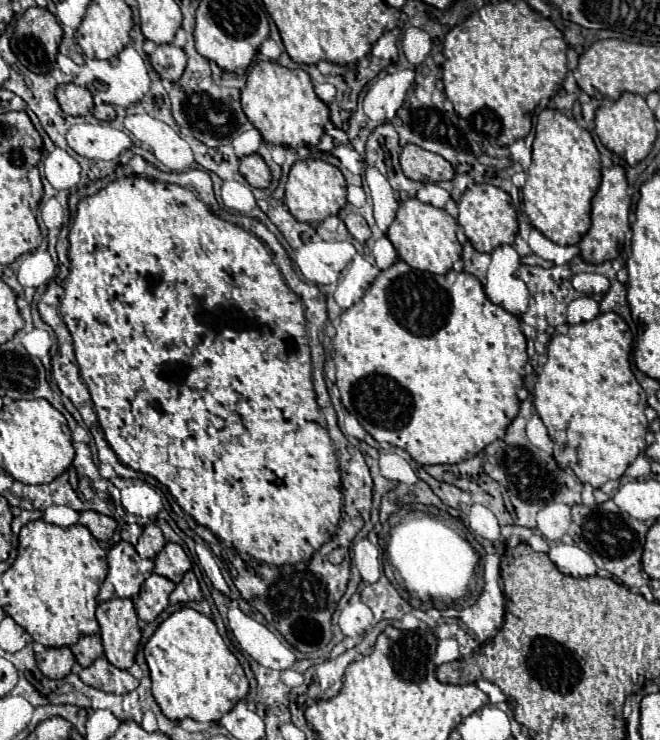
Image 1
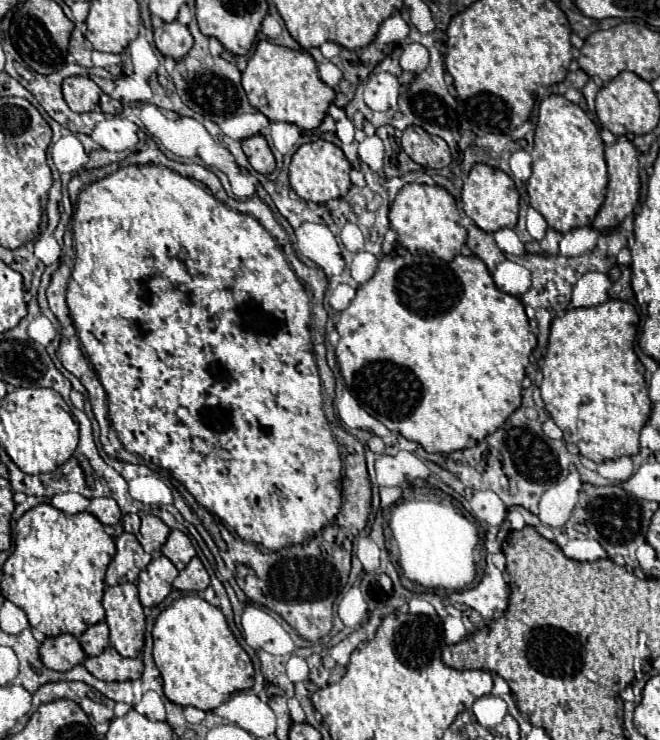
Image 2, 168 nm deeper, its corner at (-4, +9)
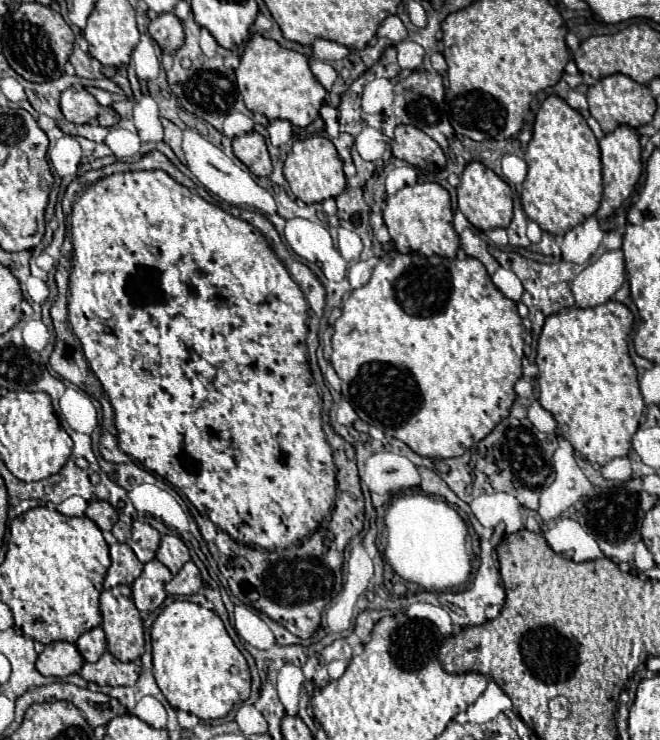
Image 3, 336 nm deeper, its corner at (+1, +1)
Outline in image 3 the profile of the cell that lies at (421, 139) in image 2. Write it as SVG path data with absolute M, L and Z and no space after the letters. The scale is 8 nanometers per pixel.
M397 125L395 137L391 141L391 151L397 159L407 161L423 171L439 171L445 167L447 159L437 141L425 135L415 125Z

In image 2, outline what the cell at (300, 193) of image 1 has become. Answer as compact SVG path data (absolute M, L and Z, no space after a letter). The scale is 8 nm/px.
M314 141L314 143L306 143L300 145L298 151L292 157L290 163L290 187L296 191L296 195L300 199L304 199L306 203L326 203L330 199L340 199L348 193L348 189L352 187L350 183L350 163L344 157L344 153L328 143L328 141Z

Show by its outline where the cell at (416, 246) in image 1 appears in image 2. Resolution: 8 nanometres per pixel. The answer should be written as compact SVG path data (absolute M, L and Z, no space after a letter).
M408 183L390 205L390 225L398 233L400 245L412 255L432 253L442 261L452 261L466 243L466 229L460 225L460 211L454 197L440 185Z

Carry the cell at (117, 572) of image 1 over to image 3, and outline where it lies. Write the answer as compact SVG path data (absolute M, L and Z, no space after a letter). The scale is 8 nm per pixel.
M115 543L110 546L111 565L103 583L103 589L117 585L133 585L133 581L143 571L143 563L135 557L133 549L126 543Z

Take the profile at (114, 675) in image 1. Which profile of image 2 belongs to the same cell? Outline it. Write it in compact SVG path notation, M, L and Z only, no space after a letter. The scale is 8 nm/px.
M106 647L98 657L86 657L84 667L100 681L130 681L138 679L144 671L140 657L120 657L114 647Z

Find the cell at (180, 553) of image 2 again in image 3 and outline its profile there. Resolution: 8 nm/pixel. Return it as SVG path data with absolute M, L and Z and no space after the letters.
M163 535L161 545L157 549L157 559L169 567L169 571L175 575L191 557L187 545L177 535Z

